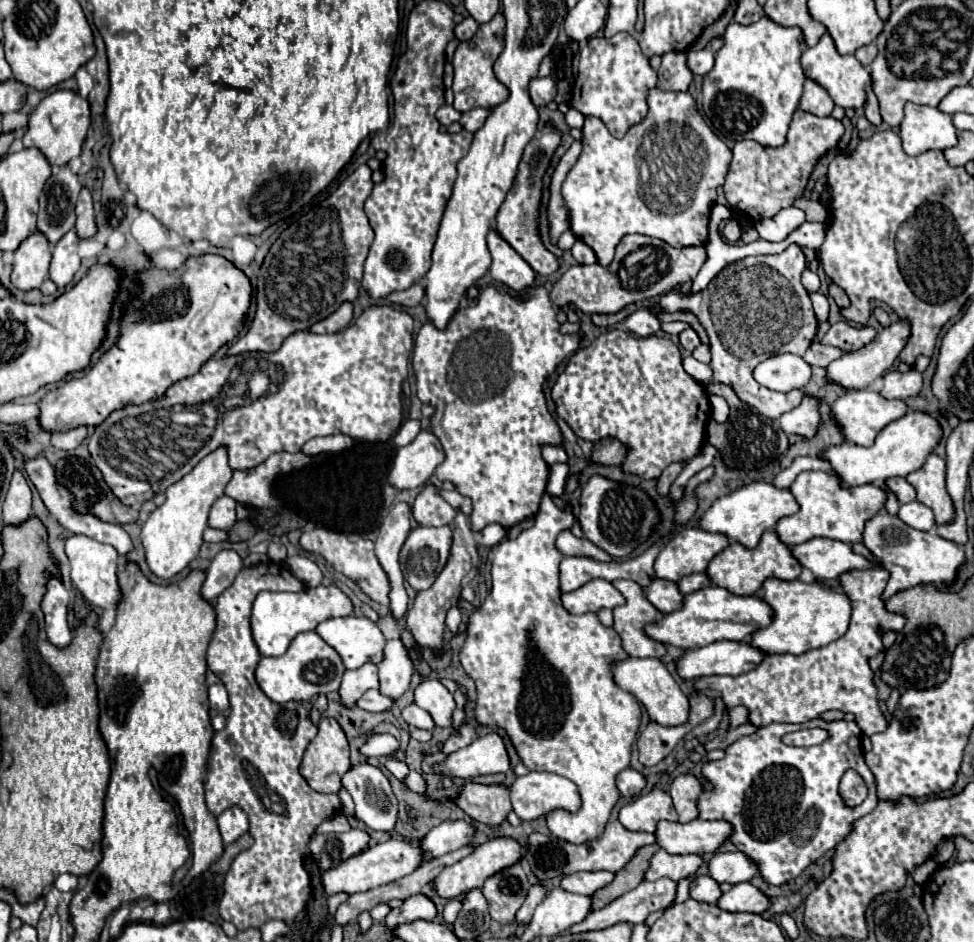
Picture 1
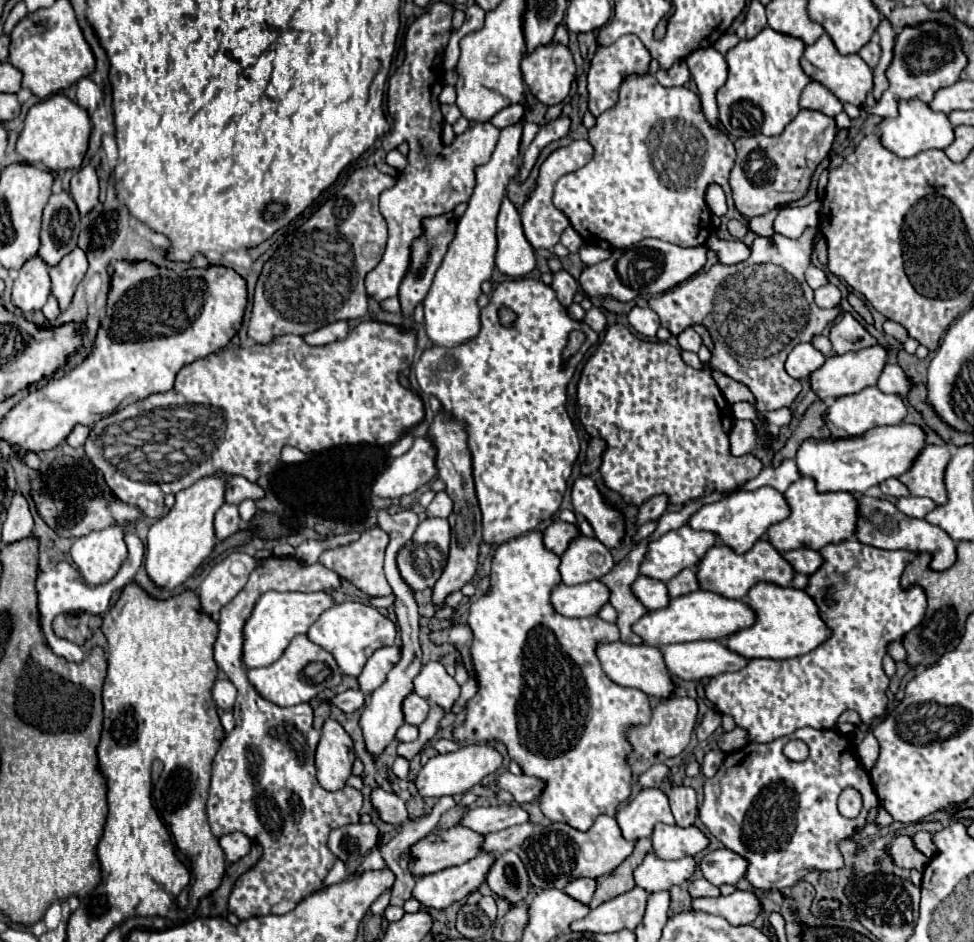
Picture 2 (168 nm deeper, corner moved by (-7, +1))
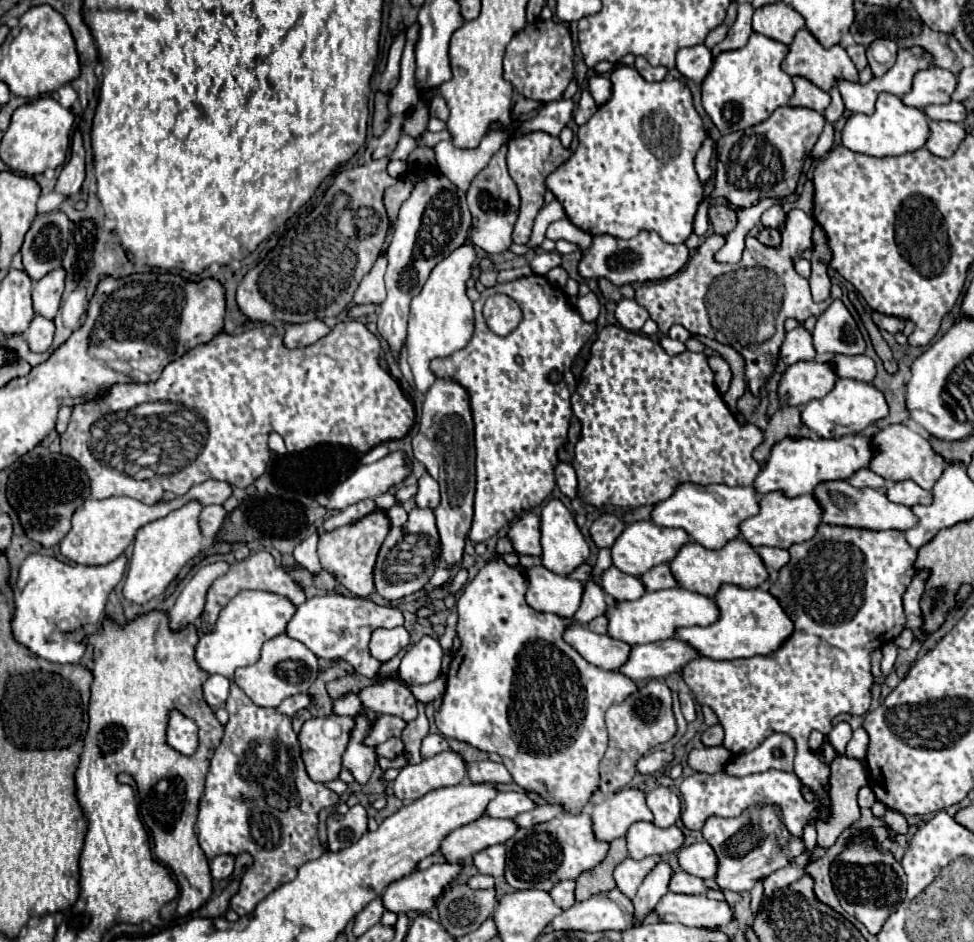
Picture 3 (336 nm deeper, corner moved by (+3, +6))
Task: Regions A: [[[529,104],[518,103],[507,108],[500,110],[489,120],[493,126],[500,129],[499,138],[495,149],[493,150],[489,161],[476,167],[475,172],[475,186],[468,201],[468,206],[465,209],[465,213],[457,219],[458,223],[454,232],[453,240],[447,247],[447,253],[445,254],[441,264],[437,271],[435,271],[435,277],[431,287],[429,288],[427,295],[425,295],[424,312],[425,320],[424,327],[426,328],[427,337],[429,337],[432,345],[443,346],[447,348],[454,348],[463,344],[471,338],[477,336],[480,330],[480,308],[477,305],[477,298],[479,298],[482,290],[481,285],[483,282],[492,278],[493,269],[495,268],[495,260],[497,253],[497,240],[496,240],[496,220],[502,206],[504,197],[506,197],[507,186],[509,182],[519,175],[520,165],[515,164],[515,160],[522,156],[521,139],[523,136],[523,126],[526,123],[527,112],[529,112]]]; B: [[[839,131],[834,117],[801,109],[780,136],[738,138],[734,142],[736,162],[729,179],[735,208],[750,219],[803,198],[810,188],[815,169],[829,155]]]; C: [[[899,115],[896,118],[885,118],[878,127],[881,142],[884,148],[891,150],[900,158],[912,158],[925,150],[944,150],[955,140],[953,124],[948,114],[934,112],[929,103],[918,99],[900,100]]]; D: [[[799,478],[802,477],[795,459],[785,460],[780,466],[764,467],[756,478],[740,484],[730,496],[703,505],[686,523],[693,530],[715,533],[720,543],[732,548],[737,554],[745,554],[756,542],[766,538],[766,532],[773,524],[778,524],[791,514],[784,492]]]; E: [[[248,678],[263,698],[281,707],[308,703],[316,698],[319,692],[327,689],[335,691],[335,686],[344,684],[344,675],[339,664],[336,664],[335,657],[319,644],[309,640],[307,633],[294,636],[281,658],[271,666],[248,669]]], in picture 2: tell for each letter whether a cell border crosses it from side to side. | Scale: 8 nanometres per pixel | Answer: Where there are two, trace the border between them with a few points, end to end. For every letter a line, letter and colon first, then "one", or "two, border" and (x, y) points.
A: two, border (523, 103), (521, 118), (517, 122), (500, 129)
B: one
C: one
D: two, border (736, 491), (751, 490), (762, 485), (771, 485), (783, 493)
E: one

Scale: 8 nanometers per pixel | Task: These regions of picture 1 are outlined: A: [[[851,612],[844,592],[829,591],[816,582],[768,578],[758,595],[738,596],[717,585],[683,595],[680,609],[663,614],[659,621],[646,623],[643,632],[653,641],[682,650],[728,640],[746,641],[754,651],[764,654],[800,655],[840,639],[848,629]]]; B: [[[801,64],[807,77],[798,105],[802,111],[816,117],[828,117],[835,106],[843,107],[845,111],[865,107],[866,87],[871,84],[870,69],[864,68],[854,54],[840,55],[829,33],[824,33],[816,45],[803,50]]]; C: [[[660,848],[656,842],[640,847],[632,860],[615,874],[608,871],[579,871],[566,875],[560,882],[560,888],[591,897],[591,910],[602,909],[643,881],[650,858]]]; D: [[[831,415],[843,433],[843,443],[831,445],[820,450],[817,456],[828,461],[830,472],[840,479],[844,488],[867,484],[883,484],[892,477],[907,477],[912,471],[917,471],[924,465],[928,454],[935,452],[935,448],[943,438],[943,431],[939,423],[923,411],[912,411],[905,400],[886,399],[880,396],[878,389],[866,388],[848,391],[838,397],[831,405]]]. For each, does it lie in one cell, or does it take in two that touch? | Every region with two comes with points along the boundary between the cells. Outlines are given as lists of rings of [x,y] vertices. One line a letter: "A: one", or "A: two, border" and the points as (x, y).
A: two, border (758, 595), (768, 606), (771, 616), (766, 625), (758, 628), (748, 637), (747, 642)
B: two, border (807, 79), (811, 78), (817, 82), (828, 93), (835, 105)
C: two, border (614, 874), (610, 881), (598, 888), (591, 896)
D: two, border (909, 411), (889, 422), (875, 436), (871, 445), (864, 446), (844, 440)

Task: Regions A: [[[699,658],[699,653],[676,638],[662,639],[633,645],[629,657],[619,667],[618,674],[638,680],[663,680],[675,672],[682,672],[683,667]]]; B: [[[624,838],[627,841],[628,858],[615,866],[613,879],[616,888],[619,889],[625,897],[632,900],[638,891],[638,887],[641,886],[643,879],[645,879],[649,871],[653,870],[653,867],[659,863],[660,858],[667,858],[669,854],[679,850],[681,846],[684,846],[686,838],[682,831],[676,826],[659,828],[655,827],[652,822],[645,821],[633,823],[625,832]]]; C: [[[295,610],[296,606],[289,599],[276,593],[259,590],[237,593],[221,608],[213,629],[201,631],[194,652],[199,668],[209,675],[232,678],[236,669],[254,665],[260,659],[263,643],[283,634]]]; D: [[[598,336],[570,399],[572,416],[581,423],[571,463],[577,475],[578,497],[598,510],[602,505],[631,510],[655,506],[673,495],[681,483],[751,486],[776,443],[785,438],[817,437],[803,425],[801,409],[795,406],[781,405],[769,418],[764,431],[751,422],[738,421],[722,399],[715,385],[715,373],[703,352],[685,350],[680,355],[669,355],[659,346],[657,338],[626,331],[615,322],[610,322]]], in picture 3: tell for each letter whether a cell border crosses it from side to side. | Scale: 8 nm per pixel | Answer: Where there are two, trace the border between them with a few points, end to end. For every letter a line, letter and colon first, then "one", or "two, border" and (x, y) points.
A: one
B: two, border (660, 857), (657, 854), (651, 854), (638, 860), (628, 858)
C: one
D: two, border (764, 431), (763, 439), (752, 450), (751, 454), (761, 464)

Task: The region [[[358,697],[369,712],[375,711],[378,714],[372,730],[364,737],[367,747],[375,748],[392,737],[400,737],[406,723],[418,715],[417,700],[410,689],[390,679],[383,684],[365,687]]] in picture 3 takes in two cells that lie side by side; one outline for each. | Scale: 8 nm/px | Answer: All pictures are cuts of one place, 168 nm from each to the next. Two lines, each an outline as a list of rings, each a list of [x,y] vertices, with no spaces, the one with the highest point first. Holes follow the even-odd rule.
[[[387,680],[383,684],[372,684],[358,694],[362,706],[377,714],[395,715],[406,723],[413,721],[418,715],[417,700],[408,687],[395,681]]]
[[[378,714],[378,719],[372,724],[372,730],[364,737],[364,744],[367,747],[375,748],[376,745],[380,745],[380,743],[384,743],[388,739],[392,739],[392,737],[400,737],[405,727],[405,721],[400,717]]]

